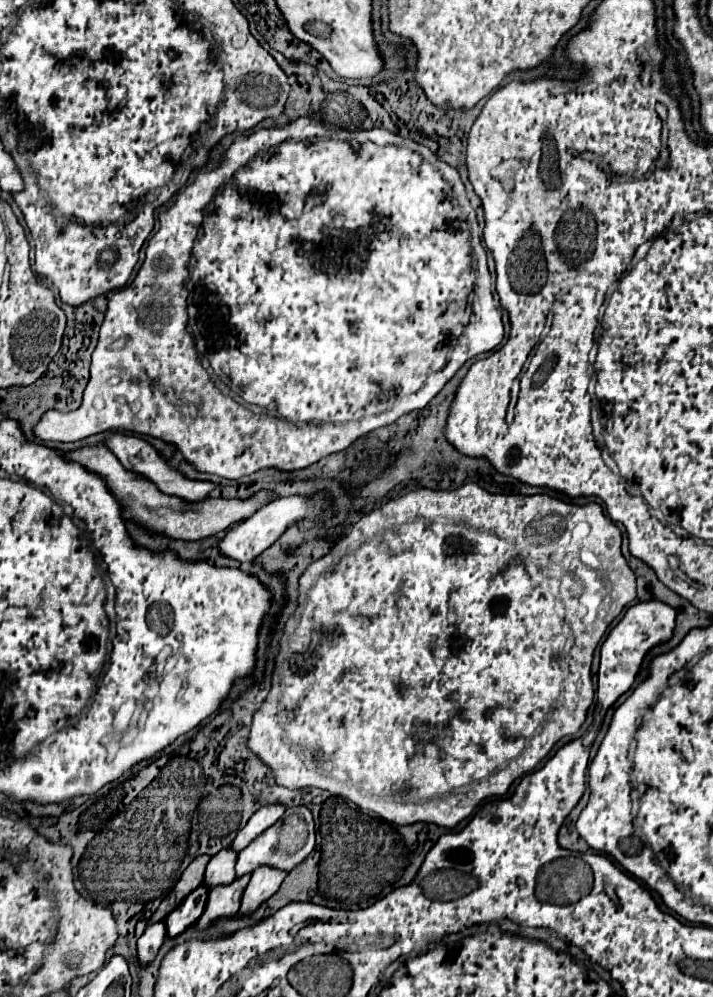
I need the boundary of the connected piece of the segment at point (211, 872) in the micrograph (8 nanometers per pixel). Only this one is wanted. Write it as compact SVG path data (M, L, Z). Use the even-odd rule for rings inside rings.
M230 848L218 852L206 866L204 874L204 886L214 888L214 886L226 886L234 880L234 864L236 864L238 854L232 852Z

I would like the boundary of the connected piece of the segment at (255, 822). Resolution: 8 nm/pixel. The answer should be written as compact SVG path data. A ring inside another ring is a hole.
M280 804L260 808L260 810L248 820L248 824L238 832L236 840L232 842L232 850L236 850L236 852L244 850L244 848L246 848L254 838L258 838L266 828L270 828L272 824L276 824L276 822L282 818L282 814L284 814L284 806L280 806Z

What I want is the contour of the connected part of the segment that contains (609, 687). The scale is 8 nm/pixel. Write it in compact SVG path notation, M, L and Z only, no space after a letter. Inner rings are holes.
M650 600L650 602L640 602L632 606L626 612L626 616L612 628L612 632L608 634L600 650L600 672L598 672L596 698L603 711L608 710L624 692L630 690L630 686L634 684L640 672L644 656L652 650L652 646L664 644L672 638L674 618L676 618L674 608L670 608L664 602Z

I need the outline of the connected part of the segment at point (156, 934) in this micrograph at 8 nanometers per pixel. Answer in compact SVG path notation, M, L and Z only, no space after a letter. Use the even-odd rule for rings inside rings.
M156 922L156 924L148 926L146 932L138 938L138 966L140 968L144 964L150 964L156 958L158 950L164 944L164 938L166 938L164 922Z

